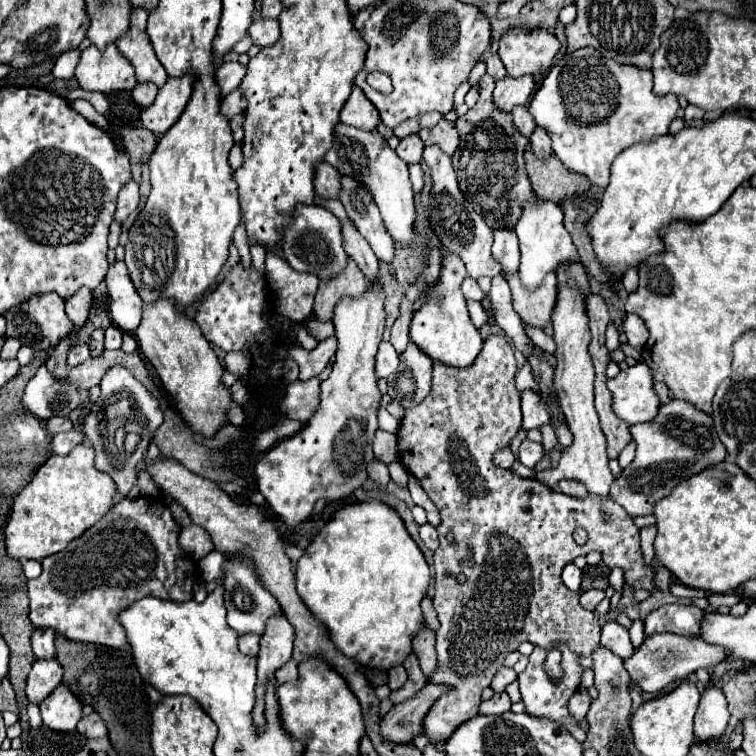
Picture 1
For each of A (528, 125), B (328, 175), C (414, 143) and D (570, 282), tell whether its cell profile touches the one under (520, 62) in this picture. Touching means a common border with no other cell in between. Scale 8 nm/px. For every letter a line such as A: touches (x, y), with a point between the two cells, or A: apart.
A: apart
B: apart
C: apart
D: apart

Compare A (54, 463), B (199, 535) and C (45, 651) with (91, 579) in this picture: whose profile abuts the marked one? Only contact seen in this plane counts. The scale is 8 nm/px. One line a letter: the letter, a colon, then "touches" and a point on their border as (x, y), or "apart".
A: touches (82, 533)
B: touches (181, 547)
C: touches (46, 630)

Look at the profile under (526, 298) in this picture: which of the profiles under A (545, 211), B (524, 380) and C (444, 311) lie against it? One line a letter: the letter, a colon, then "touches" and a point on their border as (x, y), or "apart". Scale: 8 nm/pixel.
A: touches (538, 287)
B: apart
C: apart

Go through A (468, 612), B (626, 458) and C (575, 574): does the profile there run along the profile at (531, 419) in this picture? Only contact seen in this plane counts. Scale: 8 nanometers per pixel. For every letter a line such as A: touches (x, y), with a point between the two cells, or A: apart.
A: touches (520, 410)
B: apart
C: apart

